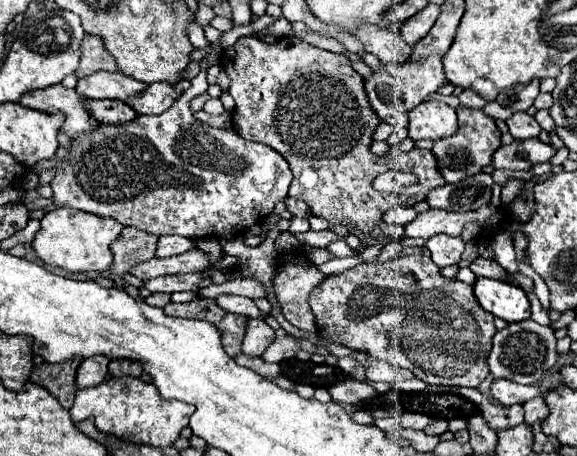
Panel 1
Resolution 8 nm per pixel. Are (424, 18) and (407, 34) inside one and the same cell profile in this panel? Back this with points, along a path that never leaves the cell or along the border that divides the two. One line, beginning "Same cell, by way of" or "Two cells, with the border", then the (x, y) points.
Same cell, by way of (419, 27)

